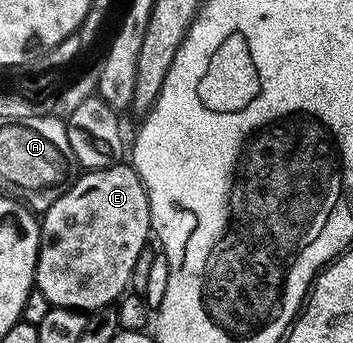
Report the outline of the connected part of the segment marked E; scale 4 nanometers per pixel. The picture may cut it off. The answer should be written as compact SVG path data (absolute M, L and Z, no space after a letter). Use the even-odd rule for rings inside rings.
M117 162L108 168L93 168L77 175L76 180L57 200L43 212L40 220L40 249L38 250L38 262L36 263L35 291L46 294L53 308L74 308L78 312L91 314L99 308L115 305L120 297L129 291L134 274L134 262L138 262L138 254L149 247L150 233L152 232L152 219L150 218L150 206L148 205L148 191L140 181L140 175L128 162Z

